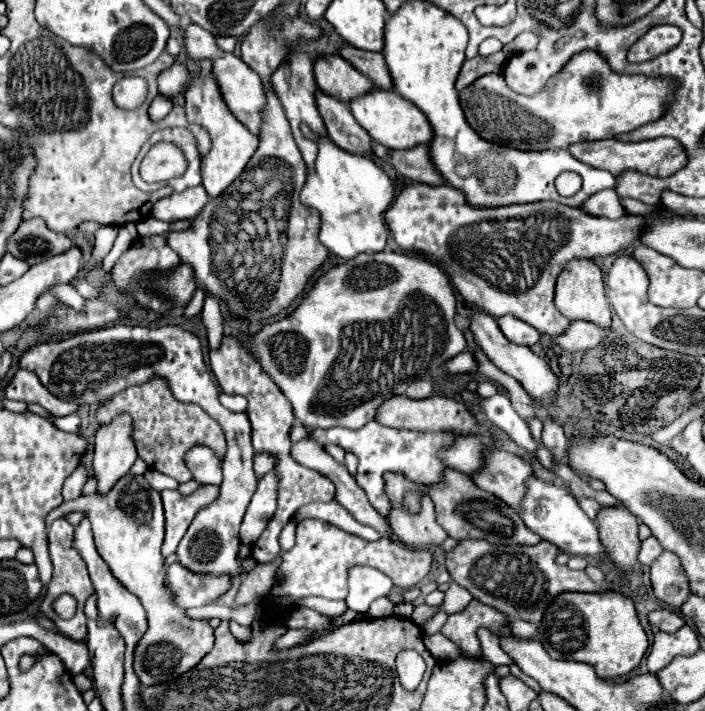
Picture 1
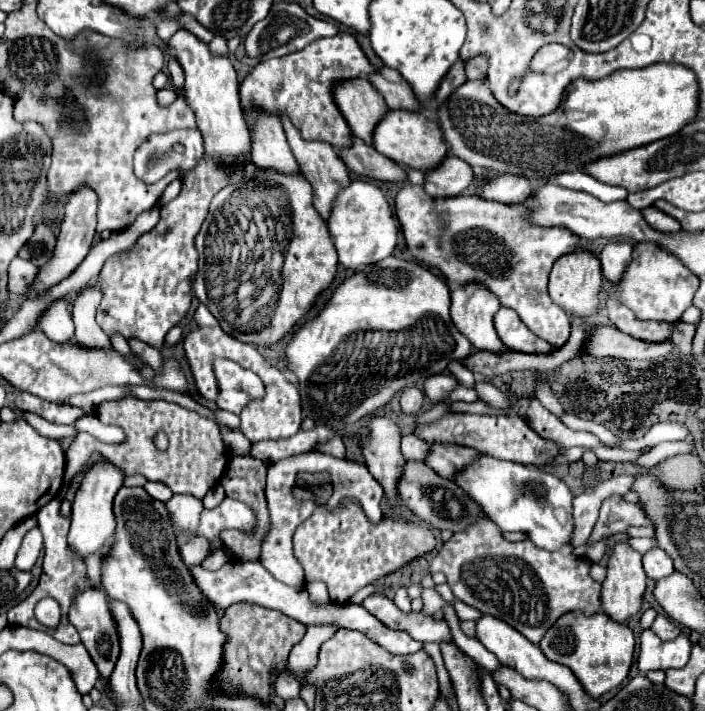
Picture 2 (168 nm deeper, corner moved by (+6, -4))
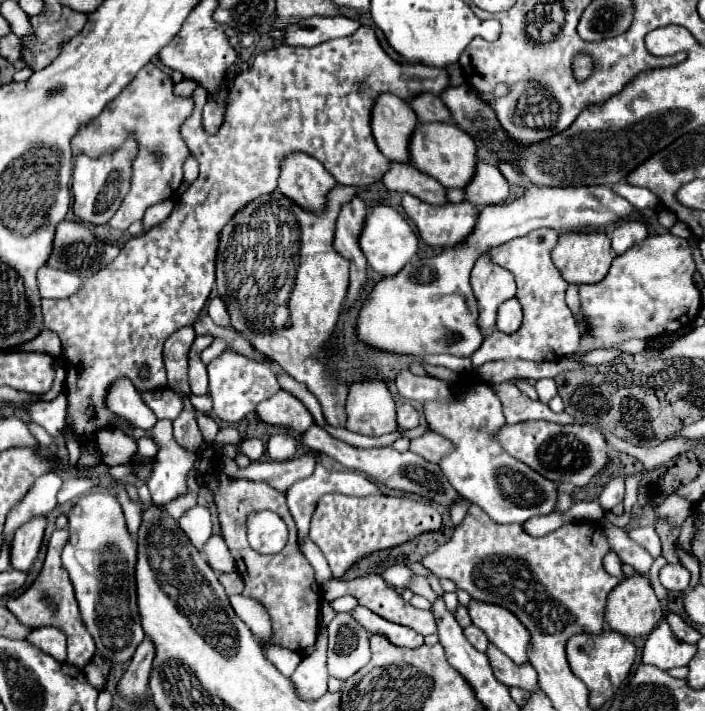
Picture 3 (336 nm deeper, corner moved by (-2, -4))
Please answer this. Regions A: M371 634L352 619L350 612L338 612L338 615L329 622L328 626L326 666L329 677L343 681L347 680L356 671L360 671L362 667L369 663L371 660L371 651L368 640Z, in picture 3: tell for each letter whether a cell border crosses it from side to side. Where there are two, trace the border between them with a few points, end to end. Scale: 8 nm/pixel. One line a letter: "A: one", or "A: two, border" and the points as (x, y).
A: one

